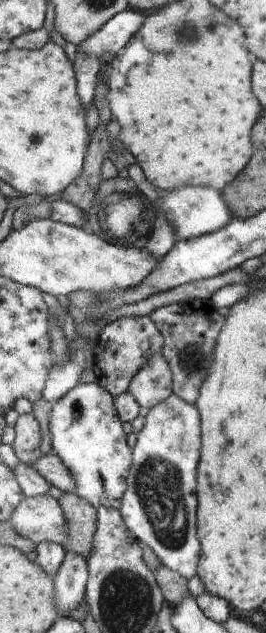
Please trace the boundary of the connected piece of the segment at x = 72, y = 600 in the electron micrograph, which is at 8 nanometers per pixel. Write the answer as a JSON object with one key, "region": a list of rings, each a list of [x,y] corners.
{"region":[[[69,552],[64,565],[60,567],[57,581],[56,599],[62,615],[70,614],[87,601],[90,568],[87,557]]]}

